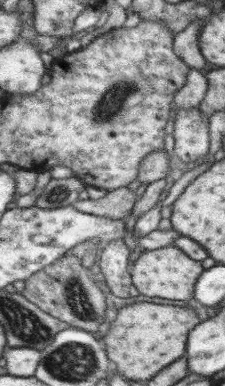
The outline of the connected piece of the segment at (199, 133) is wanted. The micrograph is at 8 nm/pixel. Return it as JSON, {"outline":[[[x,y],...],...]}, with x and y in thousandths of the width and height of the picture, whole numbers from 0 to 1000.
{"outline":[[[880,272],[778,282],[764,308],[769,399],[862,430],[862,417],[924,394],[924,306],[889,295]]]}

